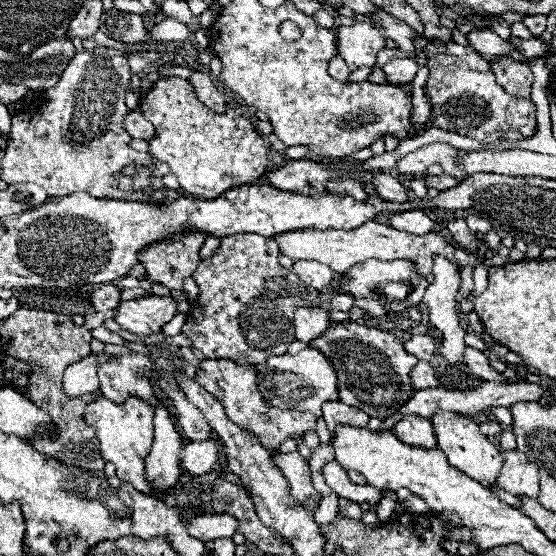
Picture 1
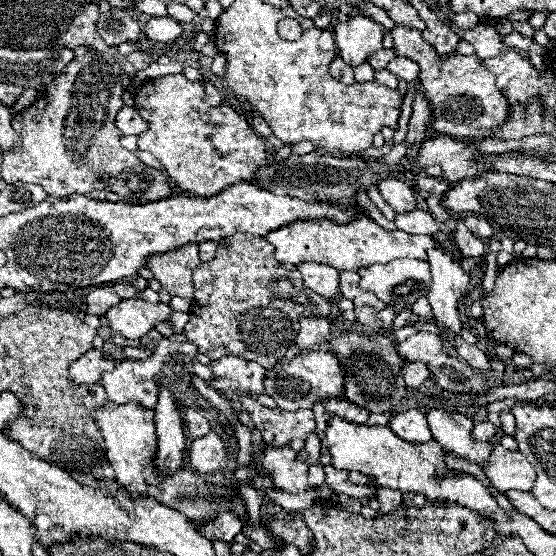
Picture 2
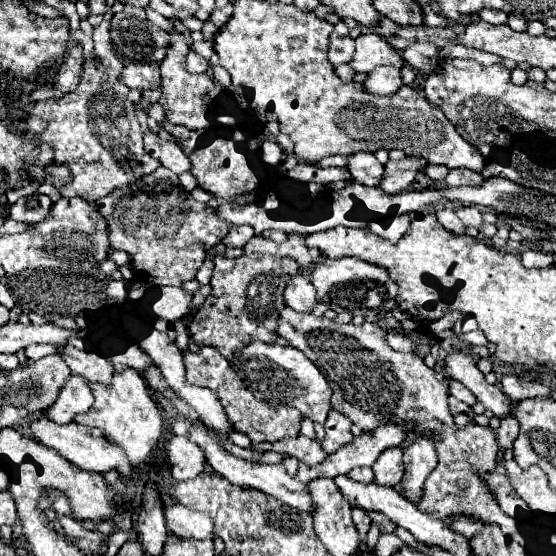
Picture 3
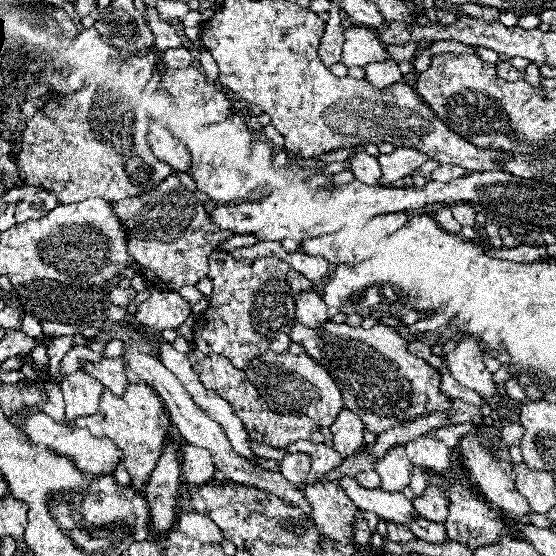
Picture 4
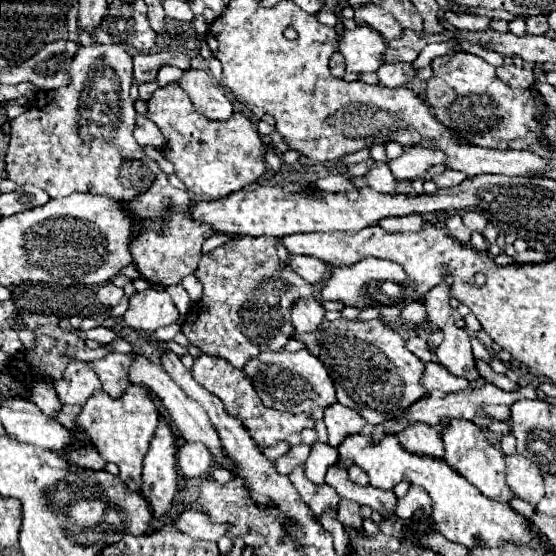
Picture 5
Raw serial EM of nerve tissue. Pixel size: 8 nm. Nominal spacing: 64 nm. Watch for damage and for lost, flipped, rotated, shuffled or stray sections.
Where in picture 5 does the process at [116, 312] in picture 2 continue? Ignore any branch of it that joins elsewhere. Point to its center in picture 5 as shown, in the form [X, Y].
[151, 310]

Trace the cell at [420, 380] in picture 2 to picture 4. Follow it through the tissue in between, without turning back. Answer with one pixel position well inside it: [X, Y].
[452, 388]

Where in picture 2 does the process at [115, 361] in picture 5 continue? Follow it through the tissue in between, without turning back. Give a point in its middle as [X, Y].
[132, 380]

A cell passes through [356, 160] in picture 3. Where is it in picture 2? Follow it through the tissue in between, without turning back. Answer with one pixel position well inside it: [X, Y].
[400, 196]

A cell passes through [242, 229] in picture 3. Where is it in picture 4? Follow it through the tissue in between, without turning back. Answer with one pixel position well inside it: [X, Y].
[238, 240]

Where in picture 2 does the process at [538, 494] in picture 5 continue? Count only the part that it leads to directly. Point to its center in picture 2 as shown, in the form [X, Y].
[510, 471]

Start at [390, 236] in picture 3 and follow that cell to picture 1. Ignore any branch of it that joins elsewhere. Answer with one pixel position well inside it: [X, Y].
[415, 222]

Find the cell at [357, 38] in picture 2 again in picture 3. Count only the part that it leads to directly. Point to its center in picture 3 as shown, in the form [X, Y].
[372, 50]

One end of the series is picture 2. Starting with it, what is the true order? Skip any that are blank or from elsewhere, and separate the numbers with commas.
2, 1, 5, 4, 3

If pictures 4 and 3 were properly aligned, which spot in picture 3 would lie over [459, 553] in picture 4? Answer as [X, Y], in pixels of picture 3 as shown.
[451, 549]

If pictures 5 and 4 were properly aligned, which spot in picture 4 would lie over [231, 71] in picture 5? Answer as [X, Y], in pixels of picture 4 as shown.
[223, 67]

